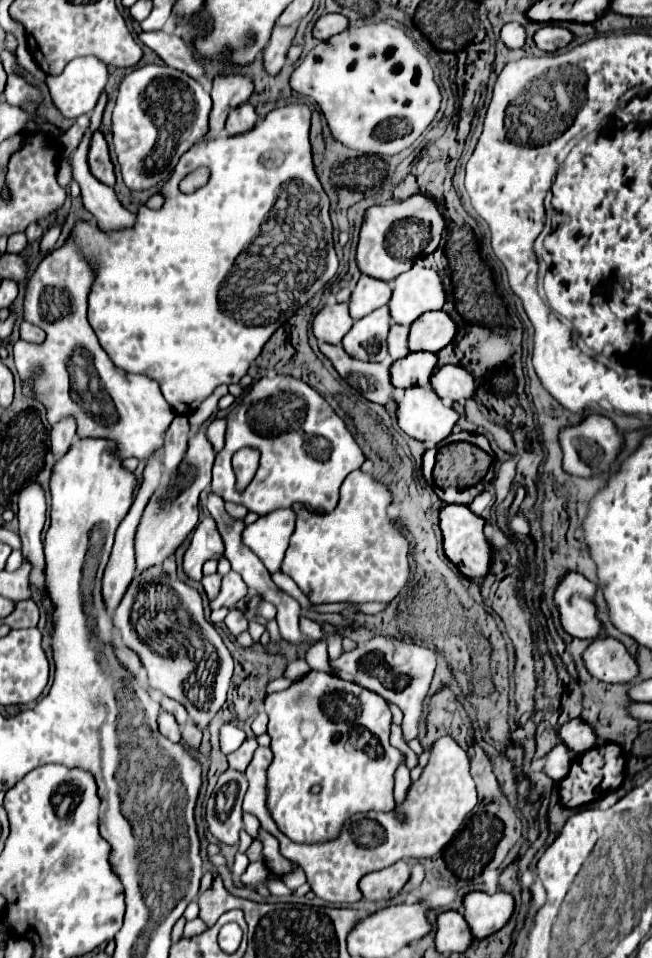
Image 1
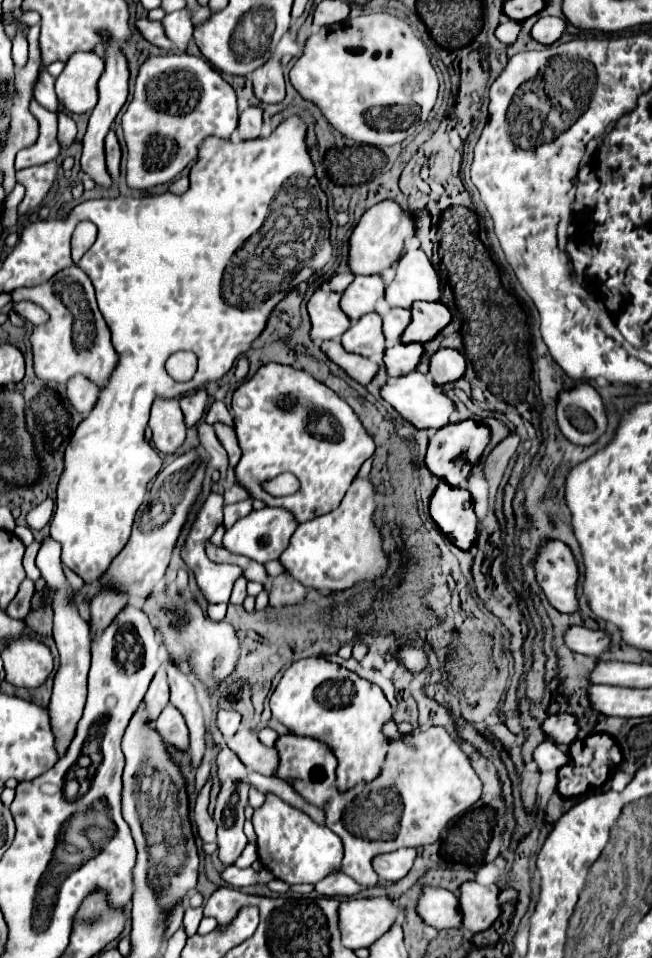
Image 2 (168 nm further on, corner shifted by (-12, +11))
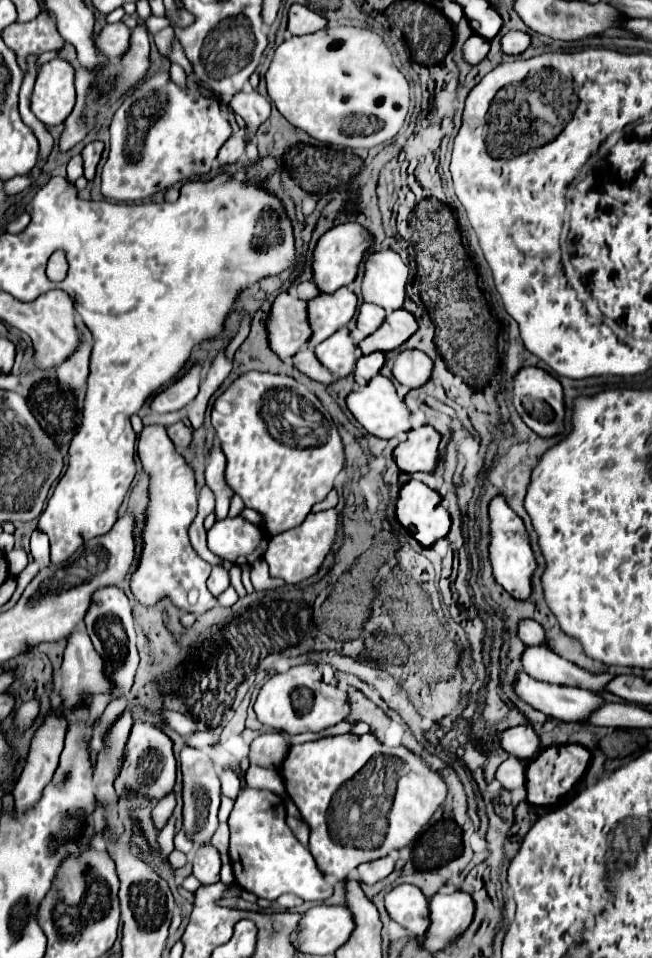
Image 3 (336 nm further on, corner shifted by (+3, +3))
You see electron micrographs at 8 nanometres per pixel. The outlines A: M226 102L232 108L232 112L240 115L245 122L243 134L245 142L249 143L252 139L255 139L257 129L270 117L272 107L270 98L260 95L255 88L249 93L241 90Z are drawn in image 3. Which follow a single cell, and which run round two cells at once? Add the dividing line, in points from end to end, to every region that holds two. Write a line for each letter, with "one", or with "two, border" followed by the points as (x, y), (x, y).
A: one

